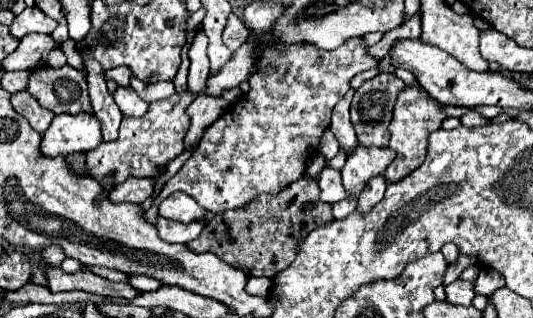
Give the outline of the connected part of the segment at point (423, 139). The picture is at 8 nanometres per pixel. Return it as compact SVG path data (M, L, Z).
M405 87L405 91L397 97L393 119L389 125L389 131L391 131L389 147L397 155L395 155L393 163L387 167L387 173L383 175L387 179L387 183L397 183L423 165L423 157L427 153L427 137L431 131L439 129L441 121L445 119L445 115L439 111L439 107L441 107L439 101L435 101L423 89L417 89L417 87Z

